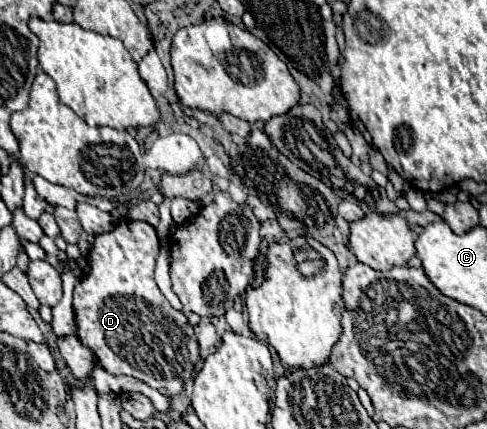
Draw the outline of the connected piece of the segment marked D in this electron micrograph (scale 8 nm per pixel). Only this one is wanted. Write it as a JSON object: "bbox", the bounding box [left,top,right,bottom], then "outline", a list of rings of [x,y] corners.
{"bbox":[73,220,199,396],"outline":[[[121,220],[111,232],[103,232],[95,238],[93,248],[87,254],[89,272],[75,288],[73,308],[77,320],[77,338],[83,346],[91,348],[97,356],[97,364],[113,376],[133,376],[147,386],[159,390],[163,396],[177,396],[185,382],[193,376],[199,360],[199,344],[187,316],[175,310],[155,284],[155,260],[159,254],[159,238],[151,224],[141,220]]]}

